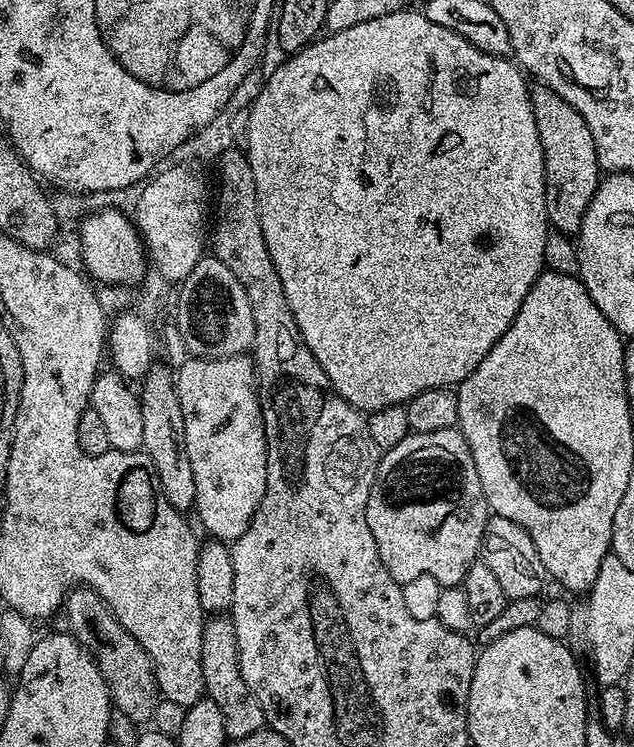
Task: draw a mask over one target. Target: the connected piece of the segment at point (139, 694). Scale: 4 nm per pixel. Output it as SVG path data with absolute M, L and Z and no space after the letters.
M77 586L64 597L62 612L63 615L68 615L67 631L94 658L94 662L108 687L113 709L119 715L121 712L126 719L133 720L136 724L142 723L143 720L144 723L151 721L154 710L162 698L160 687L156 681L156 671L152 668L152 659L146 654L146 650L142 650L140 643L132 637L130 630L126 630L126 626L122 626L122 622L118 622L118 618L110 610L108 603L93 588Z

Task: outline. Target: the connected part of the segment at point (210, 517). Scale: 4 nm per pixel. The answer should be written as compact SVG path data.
M251 355L231 356L221 360L202 360L199 358L188 358L188 361L175 373L176 390L178 401L182 408L182 421L185 423L185 446L186 453L189 454L190 467L194 472L194 483L197 491L196 503L194 505L195 519L200 520L205 526L207 535L213 540L225 542L235 542L239 536L246 534L246 530L252 524L254 514L266 494L266 430L264 429L264 419L260 413L260 397L258 395L258 385L256 382L256 366Z

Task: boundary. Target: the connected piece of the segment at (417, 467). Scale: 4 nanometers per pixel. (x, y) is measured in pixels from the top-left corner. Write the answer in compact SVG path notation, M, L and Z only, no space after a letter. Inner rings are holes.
M459 427L447 428L446 430L434 430L430 434L418 434L409 432L398 446L387 449L380 457L380 465L376 471L376 481L370 490L370 502L366 506L366 522L370 526L370 534L374 534L374 542L378 546L378 554L390 570L390 578L394 578L401 586L408 586L411 580L416 580L419 576L433 576L440 586L456 586L464 579L468 573L468 567L477 563L480 556L480 545L484 543L484 531L486 522L490 515L490 509L486 498L482 494L482 482L478 482L478 470L474 466L474 458L470 454L470 446L466 438L460 432Z

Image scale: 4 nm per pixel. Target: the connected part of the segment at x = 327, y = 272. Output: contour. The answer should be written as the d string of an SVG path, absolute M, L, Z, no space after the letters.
M401 10L394 14L386 14L382 18L370 18L370 22L362 22L359 26L350 26L350 30L328 32L323 38L313 40L299 52L291 53L285 64L278 65L269 74L268 81L261 86L260 93L257 94L256 101L253 102L252 109L248 112L246 155L250 162L250 170L254 174L262 238L266 242L266 250L270 250L270 262L274 262L274 270L278 274L278 278L282 278L282 290L286 294L290 314L294 314L294 322L298 326L310 354L314 354L318 366L322 366L322 370L326 370L326 378L330 378L334 390L346 402L350 402L350 406L360 409L365 414L371 414L383 408L407 405L408 401L413 400L418 394L422 394L422 390L459 386L476 369L478 362L482 362L482 358L486 358L486 354L490 354L490 350L502 338L502 334L506 334L506 330L514 322L526 294L530 294L530 286L534 286L534 282L541 272L545 271L544 255L550 231L548 211L546 210L544 151L538 136L538 122L534 116L532 93L525 73L511 59L486 54L475 48L469 40L464 40L458 34L454 34L454 30L446 30L446 26L438 26L438 22L430 22L430 18L426 18L423 11L408 11Z

